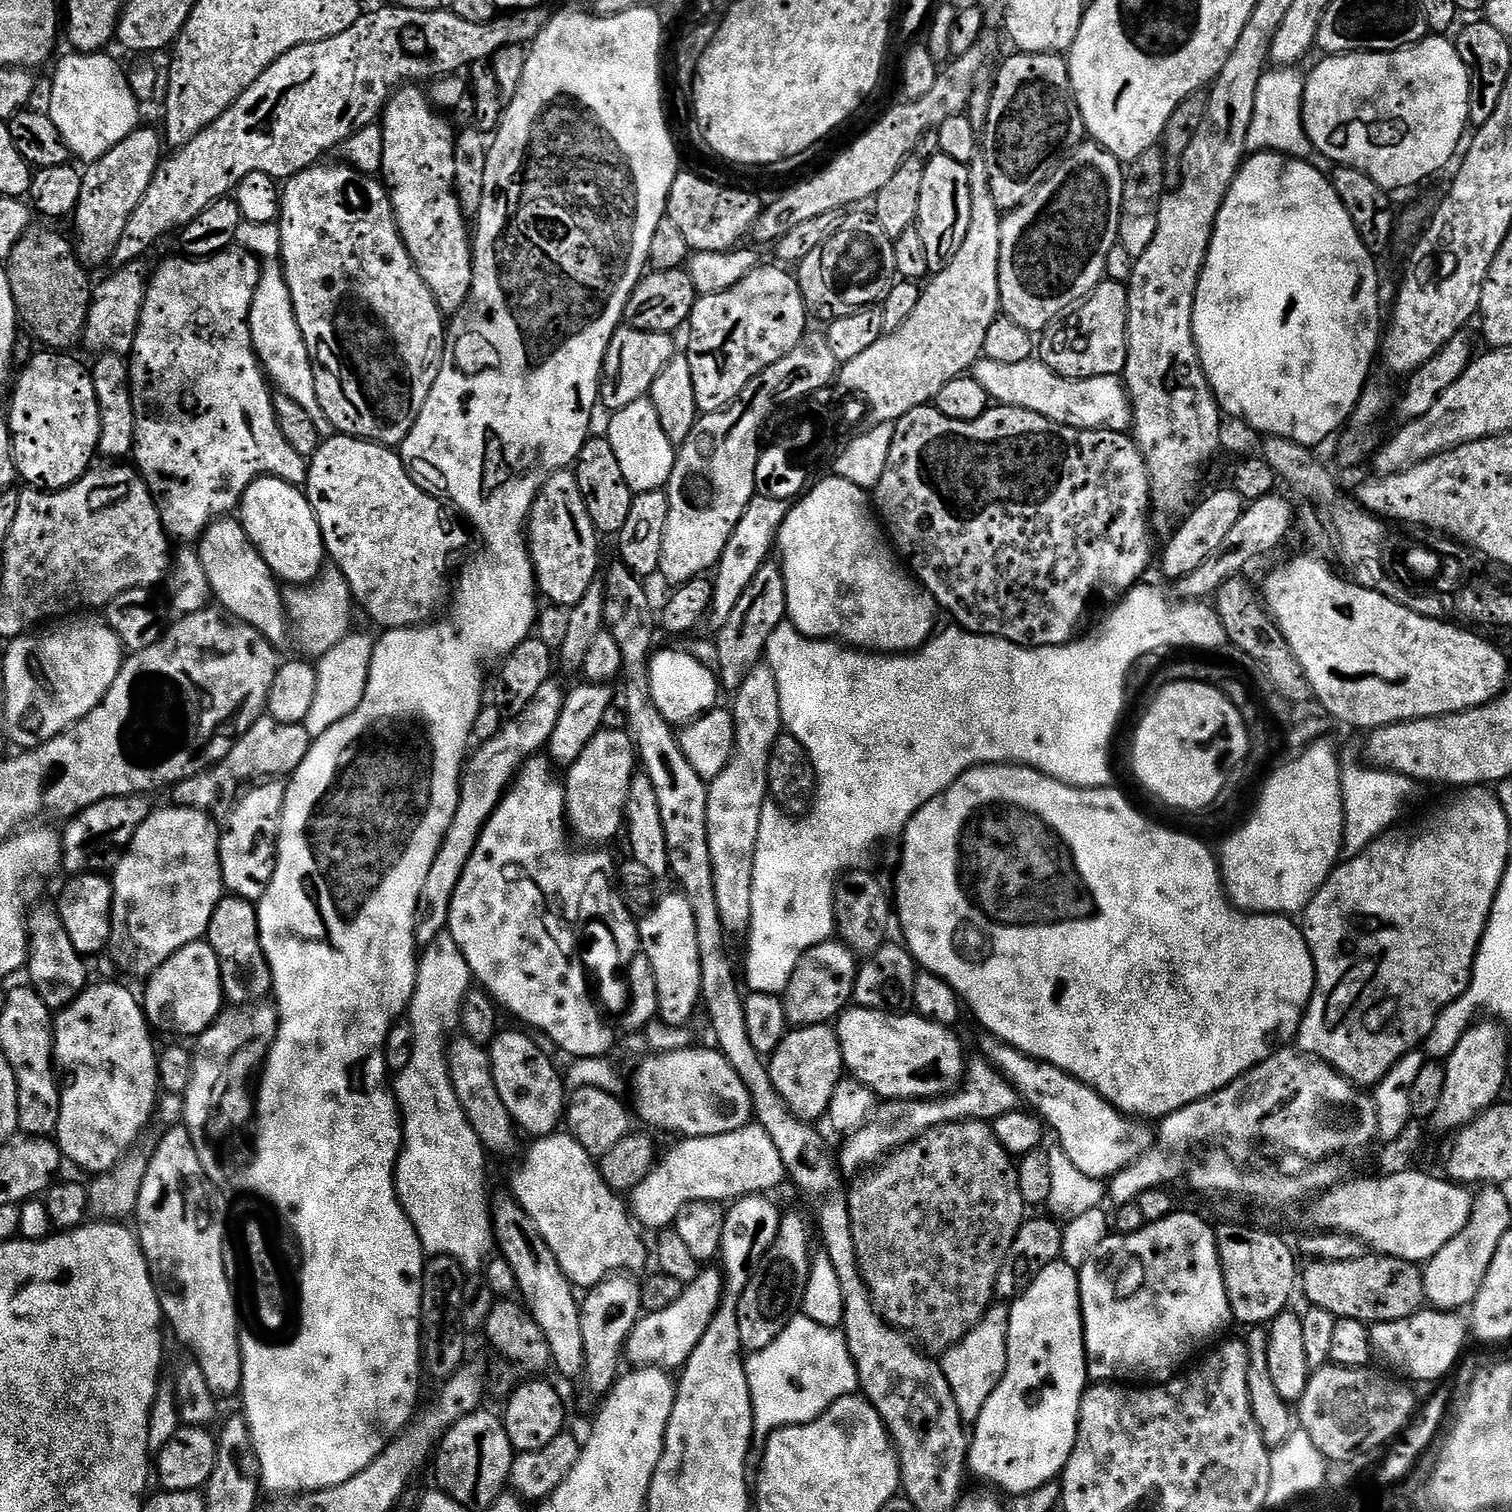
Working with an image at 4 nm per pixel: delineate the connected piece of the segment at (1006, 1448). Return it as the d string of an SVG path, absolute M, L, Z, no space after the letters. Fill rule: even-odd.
M1063 1259L1054 1261L1027 1290L1021 1292L1015 1300L1011 1301L1008 1308L1008 1361L1006 1370L1000 1385L990 1394L982 1414L977 1418L974 1431L970 1436L970 1468L978 1475L985 1476L988 1480L1008 1480L1008 1488L1012 1494L1023 1494L1030 1490L1038 1490L1046 1482L1056 1480L1061 1475L1070 1458L1070 1454L1076 1445L1076 1435L1080 1429L1080 1403L1084 1397L1086 1389L1089 1387L1090 1377L1088 1375L1088 1351L1084 1349L1084 1315L1080 1309L1080 1273L1077 1269L1071 1268L1064 1263Z

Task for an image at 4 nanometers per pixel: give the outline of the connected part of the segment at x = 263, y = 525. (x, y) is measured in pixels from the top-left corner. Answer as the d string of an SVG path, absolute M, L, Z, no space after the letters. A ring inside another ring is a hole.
M259 476L240 500L238 519L243 524L250 542L254 542L258 554L262 554L266 566L270 566L277 581L285 585L288 583L288 586L304 586L319 577L326 564L324 535L318 526L318 518L310 506L307 495L297 485L288 484L276 476Z

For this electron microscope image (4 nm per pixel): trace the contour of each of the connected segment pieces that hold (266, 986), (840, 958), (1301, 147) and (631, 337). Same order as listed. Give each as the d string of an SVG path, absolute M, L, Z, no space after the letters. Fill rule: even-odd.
M225 895L210 918L208 935L209 946L218 954L218 966L222 970L224 999L232 1008L246 1008L259 1005L269 999L273 991L272 968L260 941L260 913L257 905L241 896Z
M829 938L802 954L790 982L784 988L784 1013L793 1029L835 1021L849 1007L856 991L858 957L839 939Z
M1296 70L1265 71L1258 86L1258 101L1263 103L1258 102L1254 106L1254 118L1246 134L1246 149L1249 153L1280 152L1297 160L1308 160L1313 155L1311 140L1303 128L1304 82L1305 77L1299 76ZM1272 100L1280 101L1275 104Z
M621 326L612 336L608 353L604 355L604 370L600 377L599 403L608 410L625 408L630 402L645 399L654 386L654 378L662 374L678 348L667 332L647 332L637 328Z

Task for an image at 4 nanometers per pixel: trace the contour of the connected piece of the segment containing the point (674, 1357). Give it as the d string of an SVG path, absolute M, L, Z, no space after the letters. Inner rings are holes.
M712 1266L705 1267L700 1277L686 1285L683 1294L674 1302L674 1306L666 1306L661 1312L650 1312L641 1315L628 1339L627 1359L633 1360L636 1366L655 1366L665 1370L683 1369L692 1351L702 1342L706 1330L710 1326L725 1299L726 1280Z

